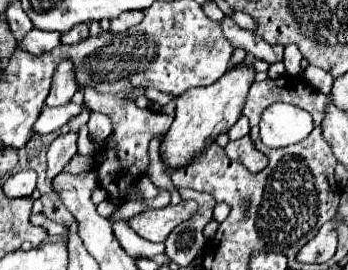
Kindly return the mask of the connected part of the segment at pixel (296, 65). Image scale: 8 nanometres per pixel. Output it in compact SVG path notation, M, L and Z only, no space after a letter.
M295 44L285 46L283 62L289 76L298 77L297 75L302 73L303 69L300 65L302 59L303 57Z

